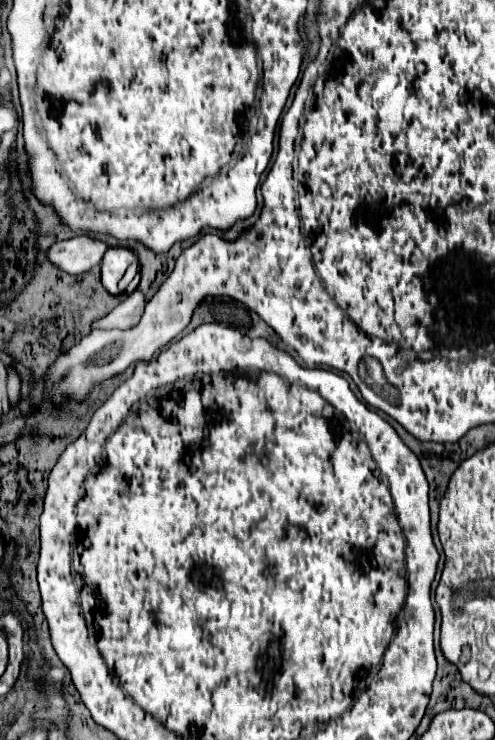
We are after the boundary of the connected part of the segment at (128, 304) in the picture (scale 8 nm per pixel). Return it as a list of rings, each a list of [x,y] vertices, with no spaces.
[[[136,289],[112,313],[108,313],[100,321],[96,321],[94,327],[96,329],[114,329],[114,327],[116,329],[130,329],[140,321],[142,313],[144,313],[144,305],[146,305],[146,297],[140,289]]]

